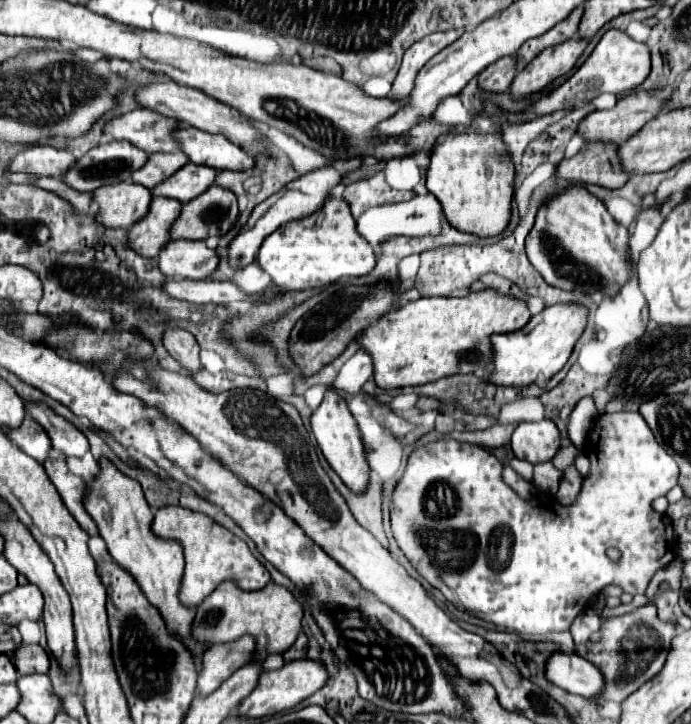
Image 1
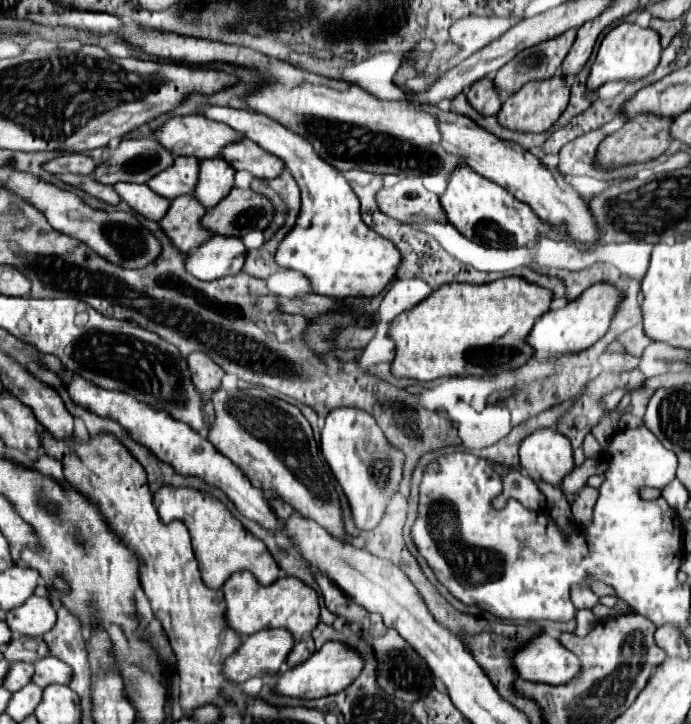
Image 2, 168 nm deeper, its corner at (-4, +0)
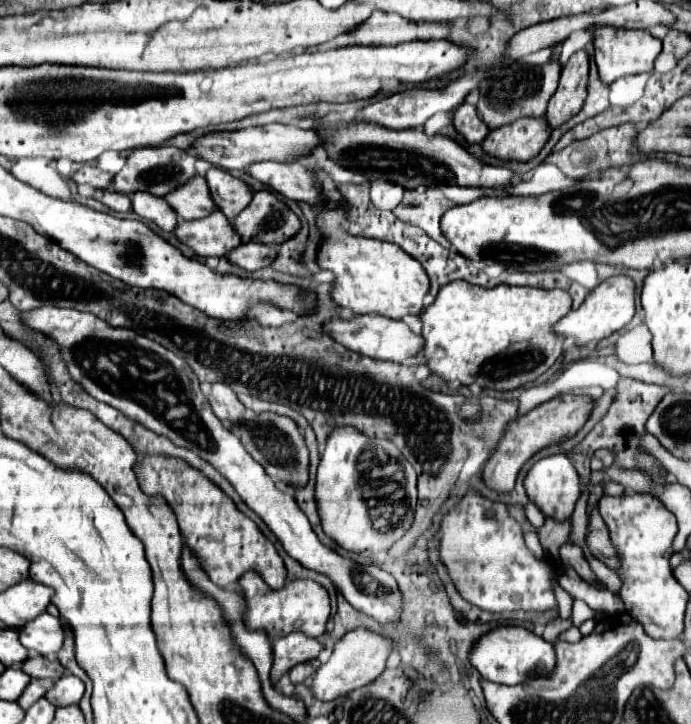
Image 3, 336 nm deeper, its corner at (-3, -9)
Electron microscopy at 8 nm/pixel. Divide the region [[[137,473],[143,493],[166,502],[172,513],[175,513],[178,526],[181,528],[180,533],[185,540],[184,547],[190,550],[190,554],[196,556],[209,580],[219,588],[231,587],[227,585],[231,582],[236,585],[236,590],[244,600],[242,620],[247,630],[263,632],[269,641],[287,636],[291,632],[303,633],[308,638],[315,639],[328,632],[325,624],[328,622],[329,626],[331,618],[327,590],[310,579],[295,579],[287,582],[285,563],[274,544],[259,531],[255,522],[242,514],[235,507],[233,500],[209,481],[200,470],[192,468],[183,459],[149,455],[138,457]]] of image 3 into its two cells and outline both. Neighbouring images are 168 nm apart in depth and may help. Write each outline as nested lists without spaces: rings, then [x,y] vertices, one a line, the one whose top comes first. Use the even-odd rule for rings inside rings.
[[[149,455],[138,457],[137,473],[143,493],[166,502],[175,513],[185,540],[184,547],[196,556],[213,584],[219,588],[231,587],[227,584],[236,585],[248,571],[256,572],[272,589],[279,589],[287,582],[285,563],[274,544],[200,470],[192,468],[183,459]]]
[[[248,571],[239,578],[236,590],[244,600],[242,620],[247,630],[260,631],[267,635],[268,640],[281,638],[299,632],[308,638],[318,639],[328,632],[330,618],[330,598],[321,584],[310,579],[295,579],[284,583],[279,589],[267,586],[256,572]]]

